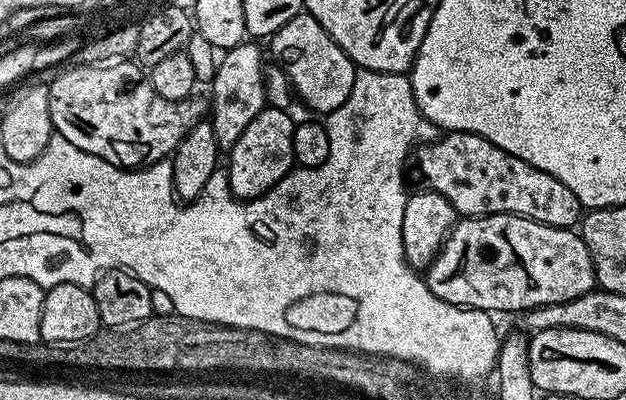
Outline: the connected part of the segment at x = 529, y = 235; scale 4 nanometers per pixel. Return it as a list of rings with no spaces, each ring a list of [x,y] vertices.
[[[485,214],[478,218],[461,217],[448,232],[444,246],[426,267],[430,292],[455,306],[473,310],[518,310],[525,312],[539,306],[562,304],[586,296],[597,289],[590,252],[575,229],[547,226],[517,214]]]

